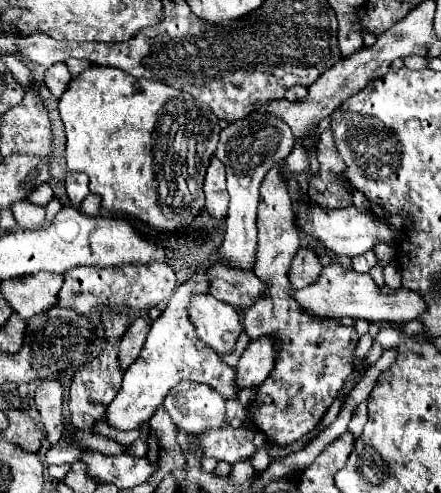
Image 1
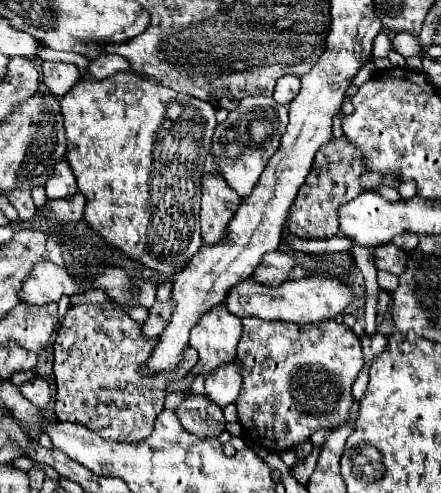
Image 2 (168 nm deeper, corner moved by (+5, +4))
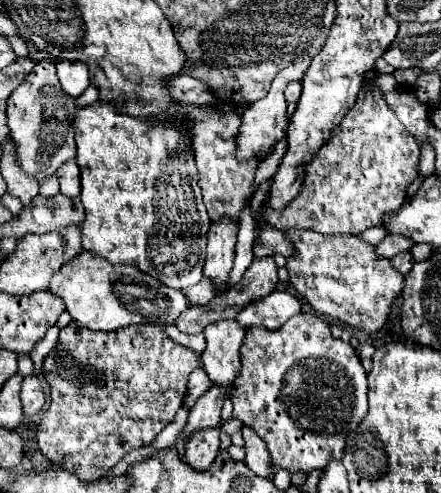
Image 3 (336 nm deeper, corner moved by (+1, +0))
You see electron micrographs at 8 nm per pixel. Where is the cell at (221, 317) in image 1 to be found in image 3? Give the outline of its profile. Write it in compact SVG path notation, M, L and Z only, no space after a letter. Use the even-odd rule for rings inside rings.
M220 320L220 324L208 324L204 328L206 350L202 352L202 364L214 384L232 386L240 372L240 346L244 342L246 328L234 320Z

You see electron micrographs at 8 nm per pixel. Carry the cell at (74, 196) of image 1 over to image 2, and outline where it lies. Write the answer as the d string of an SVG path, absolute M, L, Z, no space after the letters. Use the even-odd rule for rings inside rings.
M60 160L60 164L56 164L56 168L54 168L54 172L48 178L44 188L46 188L46 196L50 200L54 200L54 198L68 198L74 192L78 192L76 178L74 178L72 168L70 168L70 164L66 160Z

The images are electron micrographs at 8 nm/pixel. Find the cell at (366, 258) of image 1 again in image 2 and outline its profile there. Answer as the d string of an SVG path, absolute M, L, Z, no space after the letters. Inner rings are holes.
M394 244L376 248L376 268L378 270L386 270L386 272L392 272L392 274L400 276L404 272L406 258L408 258L408 254Z

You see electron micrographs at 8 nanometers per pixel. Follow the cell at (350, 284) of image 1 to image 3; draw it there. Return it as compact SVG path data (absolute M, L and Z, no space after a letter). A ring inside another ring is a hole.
M274 290L272 294L264 296L264 300L252 300L252 304L246 304L236 316L236 322L246 328L264 326L268 330L274 330L300 312L302 304L296 294Z

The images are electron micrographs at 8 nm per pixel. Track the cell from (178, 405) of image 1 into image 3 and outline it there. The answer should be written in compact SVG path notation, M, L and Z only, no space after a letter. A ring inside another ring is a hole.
M220 426L208 428L206 432L196 432L186 440L186 462L196 470L206 470L216 454L220 452Z

